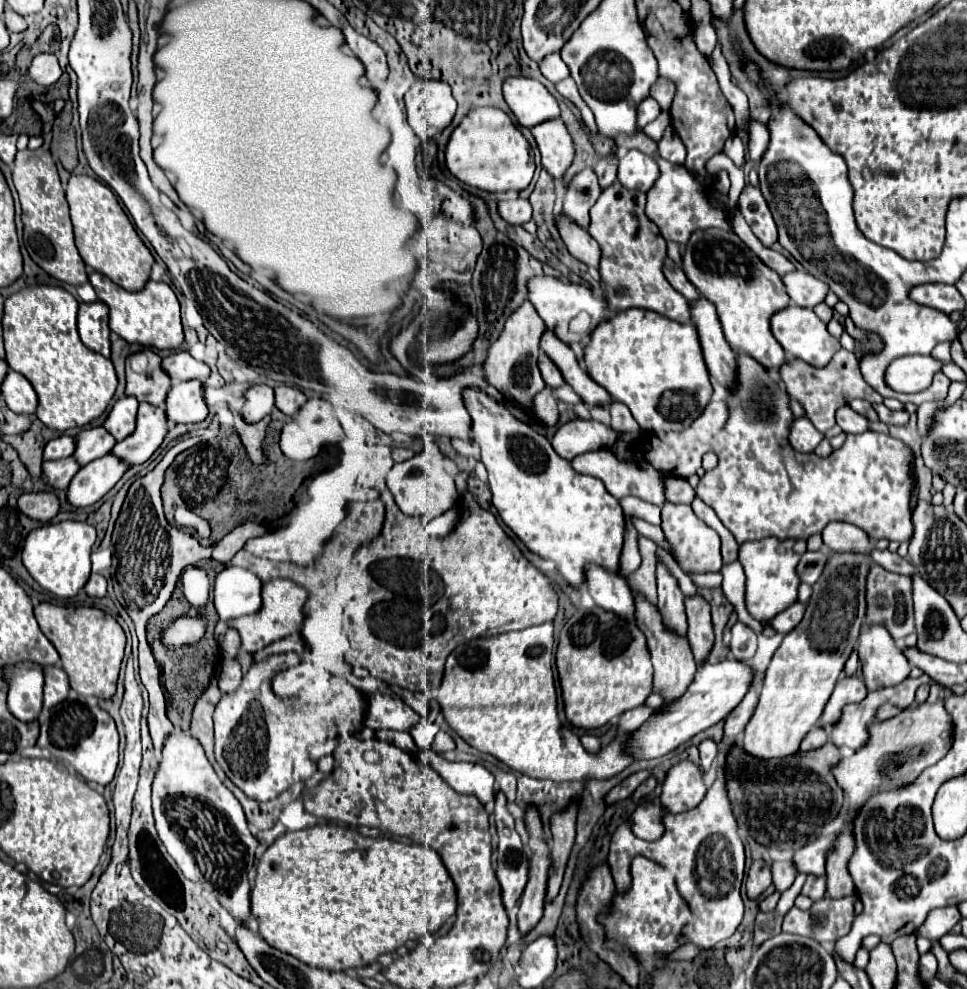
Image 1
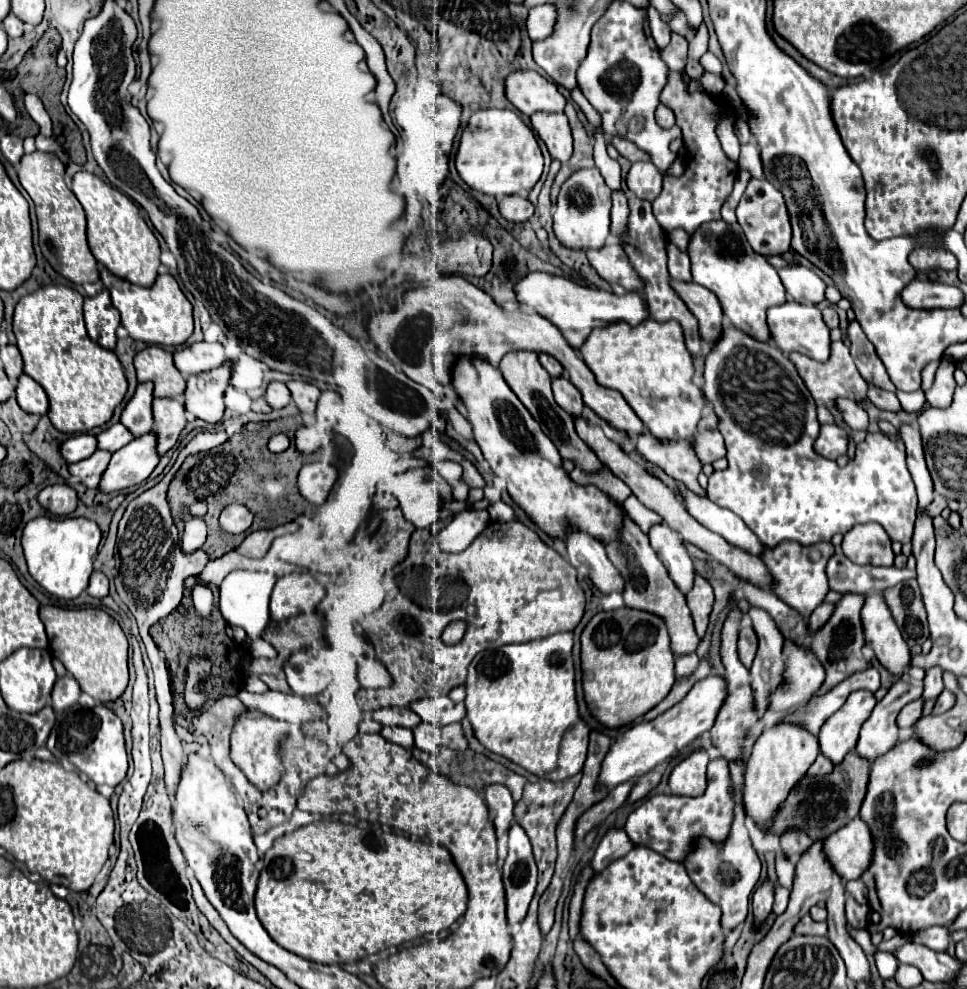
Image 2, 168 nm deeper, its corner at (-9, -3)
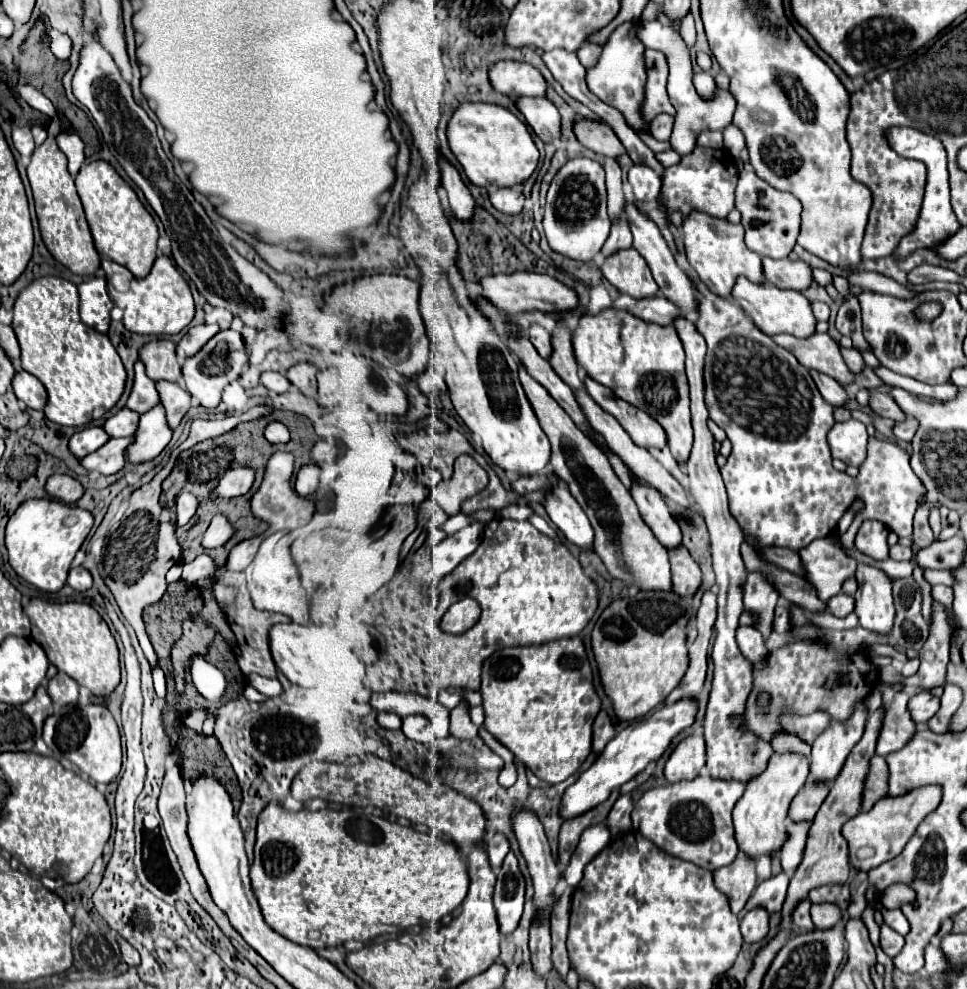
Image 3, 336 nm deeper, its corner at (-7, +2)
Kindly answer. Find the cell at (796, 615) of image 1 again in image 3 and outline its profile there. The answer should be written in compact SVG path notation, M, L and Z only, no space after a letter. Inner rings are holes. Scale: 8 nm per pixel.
M839 593L839 595L835 595L833 599L827 601L827 609L825 611L831 613L831 615L835 615L835 617L845 617L847 613L853 611L853 607L855 607L853 597L849 597L845 593Z

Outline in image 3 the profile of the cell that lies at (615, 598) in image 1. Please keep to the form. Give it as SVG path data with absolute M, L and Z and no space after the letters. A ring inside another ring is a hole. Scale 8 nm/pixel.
M555 487L547 491L545 511L551 517L553 525L563 533L567 543L577 545L581 551L593 549L593 527L583 513L581 505L573 499L569 489Z

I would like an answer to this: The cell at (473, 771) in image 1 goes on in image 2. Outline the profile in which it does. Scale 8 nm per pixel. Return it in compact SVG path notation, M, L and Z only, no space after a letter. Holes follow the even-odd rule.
M491 784L491 786L487 786L483 790L483 798L485 798L487 806L495 814L493 824L495 824L497 838L501 838L503 834L509 832L511 822L513 822L513 798L511 798L511 792L501 784Z

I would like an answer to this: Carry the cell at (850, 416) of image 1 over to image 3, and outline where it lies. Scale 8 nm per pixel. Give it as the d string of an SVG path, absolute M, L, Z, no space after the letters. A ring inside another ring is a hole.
M811 371L811 377L819 389L819 393L823 395L823 399L831 405L831 407L845 407L847 401L849 401L849 395L847 391L831 377L823 375L823 373L817 373L817 371Z

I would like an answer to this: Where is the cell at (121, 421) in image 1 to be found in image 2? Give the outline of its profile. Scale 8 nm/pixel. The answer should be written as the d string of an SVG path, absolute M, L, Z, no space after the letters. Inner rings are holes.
M141 382L137 386L135 396L129 400L129 404L121 414L121 422L133 432L133 436L141 436L143 432L153 430L151 400L153 400L153 384Z

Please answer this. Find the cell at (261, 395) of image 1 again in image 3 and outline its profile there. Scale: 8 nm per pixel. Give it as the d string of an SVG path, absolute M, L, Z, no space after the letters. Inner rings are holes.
M273 371L263 373L263 375L261 375L261 383L263 383L271 393L287 393L287 391L291 389L289 379L287 379L285 375L273 373Z

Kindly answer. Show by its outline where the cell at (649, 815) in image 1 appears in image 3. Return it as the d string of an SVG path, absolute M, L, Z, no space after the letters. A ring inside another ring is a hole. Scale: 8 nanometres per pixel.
M699 775L693 781L681 781L679 787L673 783L649 789L631 813L633 827L673 857L685 859L709 871L719 869L731 863L739 851L733 835L731 809L743 795L743 789L745 783L737 783L733 779L713 779L709 775Z

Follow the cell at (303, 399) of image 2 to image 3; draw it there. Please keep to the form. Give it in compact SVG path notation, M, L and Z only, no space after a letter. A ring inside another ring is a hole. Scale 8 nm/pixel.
M297 363L295 367L291 367L287 371L287 379L305 395L305 397L311 397L315 399L317 397L317 379L315 379L315 373L317 369L309 363Z

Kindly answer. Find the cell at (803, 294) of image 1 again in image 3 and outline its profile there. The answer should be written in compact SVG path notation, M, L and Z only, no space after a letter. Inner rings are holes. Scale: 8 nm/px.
M763 257L763 273L767 283L773 283L781 289L793 289L793 291L805 291L813 283L813 269L797 259L771 259Z

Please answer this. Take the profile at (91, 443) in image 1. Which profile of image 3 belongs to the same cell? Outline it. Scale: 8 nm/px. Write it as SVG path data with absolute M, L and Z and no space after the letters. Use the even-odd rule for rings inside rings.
M125 407L107 419L103 429L109 437L131 437L137 431L137 423L139 423L139 413Z

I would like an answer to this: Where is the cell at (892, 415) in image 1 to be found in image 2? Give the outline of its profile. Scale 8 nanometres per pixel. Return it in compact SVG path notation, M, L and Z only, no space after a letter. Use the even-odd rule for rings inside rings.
M869 384L867 398L869 398L875 406L879 406L879 408L883 408L883 410L893 410L893 412L895 412L895 410L901 408L901 404L899 404L899 400L897 400L897 396L895 396L893 392L881 390L881 388L873 386L873 384Z

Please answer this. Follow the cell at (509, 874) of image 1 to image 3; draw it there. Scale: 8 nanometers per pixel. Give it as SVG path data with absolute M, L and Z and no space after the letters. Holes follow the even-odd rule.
M509 851L497 875L497 887L493 895L499 929L503 933L511 933L517 929L523 911L523 901L525 901L525 877L519 869L517 857L513 855L513 851Z

